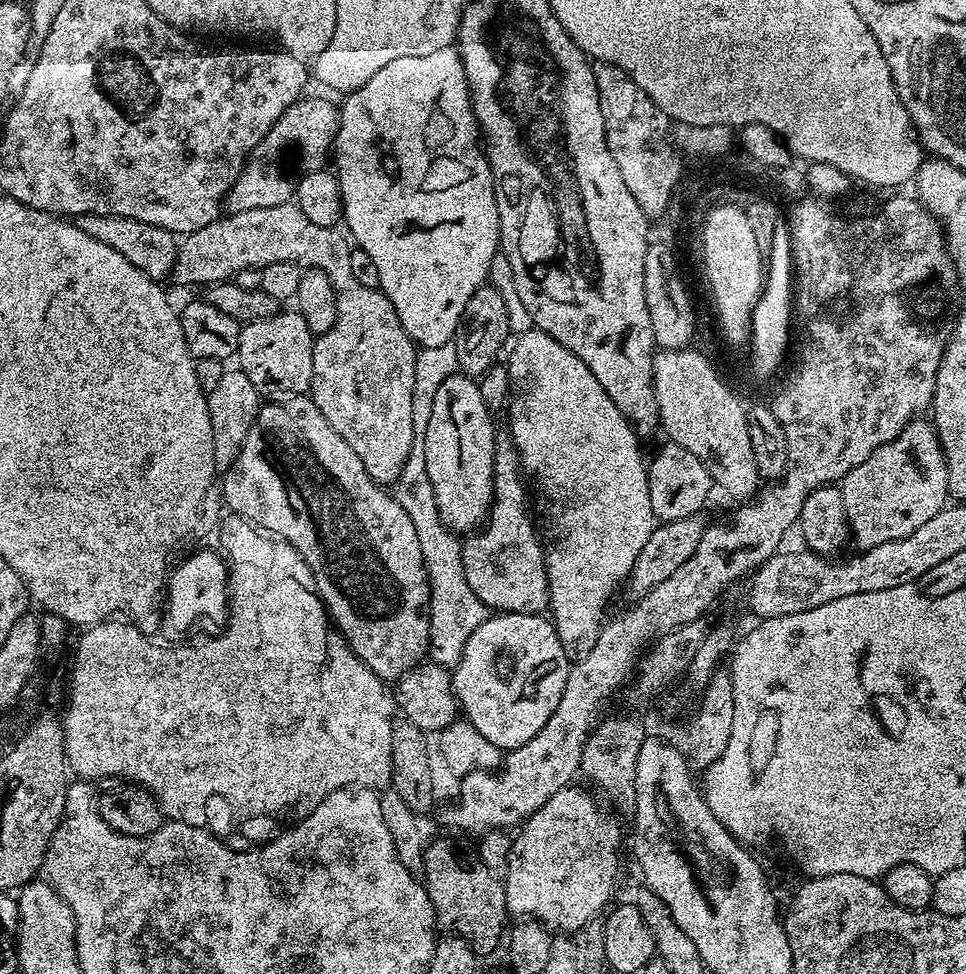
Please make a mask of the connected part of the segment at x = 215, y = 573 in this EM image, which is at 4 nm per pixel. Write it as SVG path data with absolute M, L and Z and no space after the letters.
M217 551L196 552L177 569L175 567L166 584L166 608L160 622L162 634L167 639L165 641L170 644L181 643L181 639L202 620L218 626L217 628L223 627L230 614L229 588L227 563Z

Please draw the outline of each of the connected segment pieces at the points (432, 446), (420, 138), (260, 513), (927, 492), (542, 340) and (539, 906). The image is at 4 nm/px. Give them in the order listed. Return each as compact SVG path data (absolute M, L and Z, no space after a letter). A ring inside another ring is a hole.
M463 374L446 378L434 394L434 410L430 410L430 426L426 426L423 434L424 461L426 474L430 474L430 486L434 490L434 498L438 506L440 522L453 534L472 534L487 521L488 511L492 508L492 462L496 457L496 428L492 425L493 413L486 410L486 402L482 402L480 385L475 379Z
M455 47L436 50L434 54L426 54L422 59L406 59L394 62L390 66L382 66L370 82L366 82L356 92L349 92L343 97L344 105L339 105L340 125L336 131L334 145L334 175L340 187L340 211L343 227L348 227L347 235L360 247L359 251L367 257L367 262L376 273L376 284L383 292L396 312L402 330L421 349L437 348L449 343L456 335L460 320L464 316L466 306L479 288L485 287L497 263L500 246L500 223L496 206L496 187L492 185L492 175L488 169L481 141L478 139L476 115L472 109L472 99L468 96L468 83L465 80L464 67L460 62L459 51Z
M311 398L265 403L256 416L254 426L246 434L246 442L242 446L238 458L223 473L222 484L223 480L224 496L222 492L222 500L231 515L238 516L241 520L247 520L249 524L273 537L277 537L279 532L284 532L280 540L282 541L285 536L288 536L287 540L283 542L285 544L289 544L292 540L296 540L296 544L300 544L300 549L296 553L300 555L301 559L308 556L306 560L312 560L312 564L308 567L312 572L312 584L320 599L324 601L331 623L335 627L336 624L340 627L339 635L342 637L343 643L348 645L351 652L360 659L361 664L369 672L374 673L382 681L396 682L400 677L407 676L425 659L428 650L428 614L426 611L429 593L428 575L424 573L424 560L420 554L414 528L406 518L405 512L396 505L395 499L389 493L387 496L384 493L387 491L370 478L366 466L362 466L362 458L358 458L358 454L354 454L354 450L350 450L350 446L346 446L346 442L342 442L342 438L332 429L330 422L326 422L326 418L322 418L322 410L318 410L318 406L314 406ZM340 572L361 572L361 582L368 584L373 580L376 588L368 588L364 593L355 592L352 588L340 588L340 583L344 580L344 576Z
M924 418L913 420L904 427L901 436L882 446L862 466L844 476L839 489L845 518L851 532L851 543L853 545L856 543L860 550L869 550L890 542L905 540L910 534L914 534L920 526L930 522L934 514L943 510L949 499L944 456L933 425Z
M539 330L521 335L516 342L512 353L511 348L507 353L506 361L508 380L512 384L506 405L508 428L512 431L510 443L516 449L521 469L530 484L532 479L536 487L534 512L539 527L540 524L544 527L542 549L548 575L550 623L556 627L562 650L569 661L575 662L594 650L594 642L598 642L598 634L606 620L604 607L627 581L634 558L642 554L642 546L646 546L654 529L648 490L649 469L644 468L633 425L620 415L578 357Z
M567 788L554 794L546 806L523 823L522 832L509 845L506 872L502 878L505 911L511 917L536 921L549 931L560 932L558 934L579 933L603 915L614 894L620 866L617 826L603 816L605 813L593 797L588 798L574 789Z

